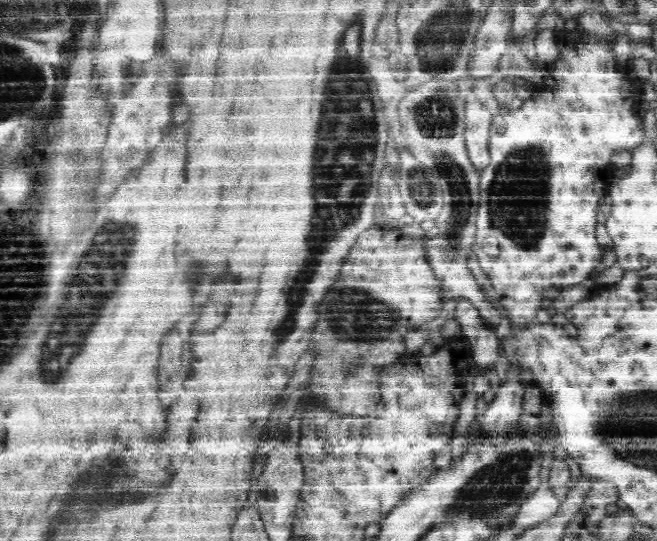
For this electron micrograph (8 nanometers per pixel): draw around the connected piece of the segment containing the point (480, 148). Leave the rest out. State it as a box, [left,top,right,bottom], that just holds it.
[465,99,494,168]

